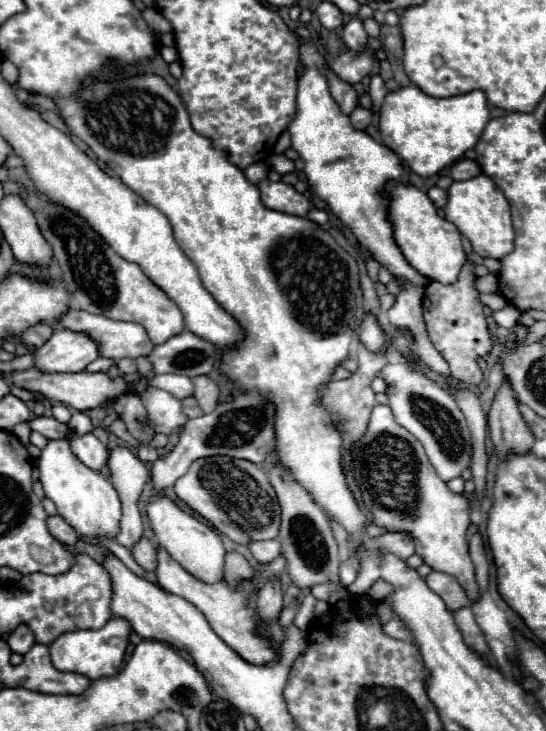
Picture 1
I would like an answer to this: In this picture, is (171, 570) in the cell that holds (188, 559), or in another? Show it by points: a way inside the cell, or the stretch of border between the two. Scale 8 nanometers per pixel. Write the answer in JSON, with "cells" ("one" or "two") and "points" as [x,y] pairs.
{"cells":"two","points":[[157,543],[164,547],[164,550],[167,550],[168,554],[185,571],[188,571],[199,581],[215,584],[224,580]]}

